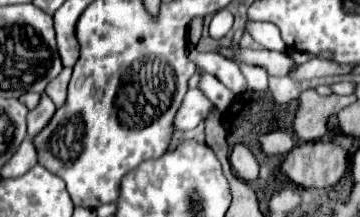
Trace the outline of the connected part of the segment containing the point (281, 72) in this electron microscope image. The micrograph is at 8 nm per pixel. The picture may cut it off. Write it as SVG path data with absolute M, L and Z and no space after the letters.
M239 48L237 56L249 64L259 64L265 66L269 74L273 76L287 76L289 68L295 66L295 62L281 52L269 52L269 50L247 50L247 48Z

